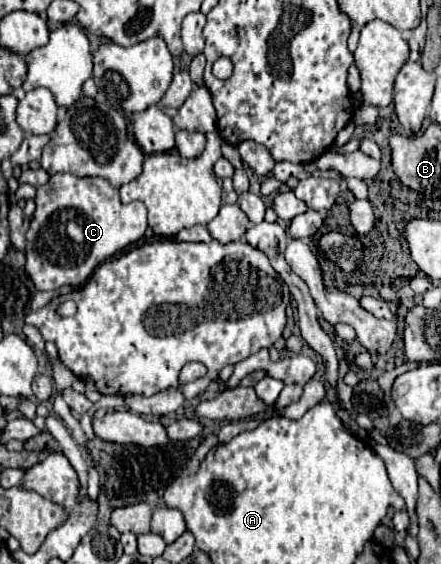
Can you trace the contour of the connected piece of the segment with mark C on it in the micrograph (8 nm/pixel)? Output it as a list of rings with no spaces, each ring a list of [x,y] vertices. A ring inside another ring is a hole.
[[[53,174],[47,184],[37,188],[35,196],[37,210],[33,214],[33,220],[27,230],[27,248],[25,248],[25,268],[29,278],[33,280],[37,290],[57,290],[65,284],[77,288],[85,284],[85,280],[93,274],[93,270],[105,262],[107,258],[115,256],[119,250],[123,250],[129,244],[135,244],[145,236],[147,230],[147,210],[141,202],[121,204],[119,190],[111,188],[111,184],[103,178],[85,176],[79,178],[75,174]]]

